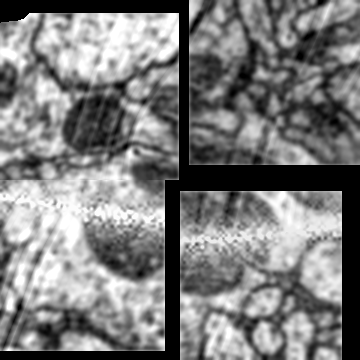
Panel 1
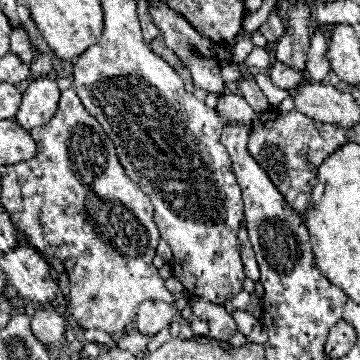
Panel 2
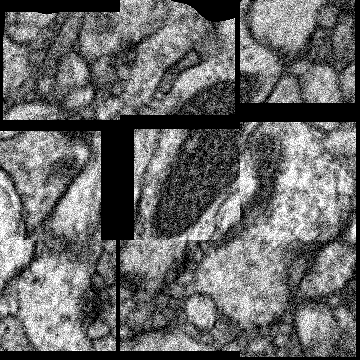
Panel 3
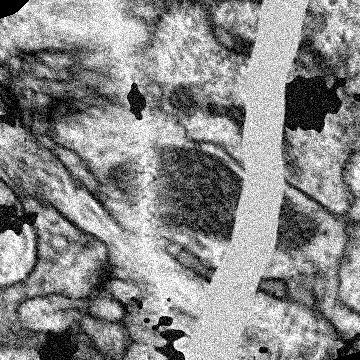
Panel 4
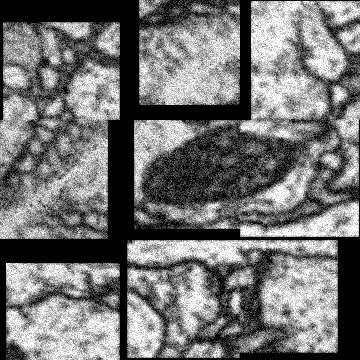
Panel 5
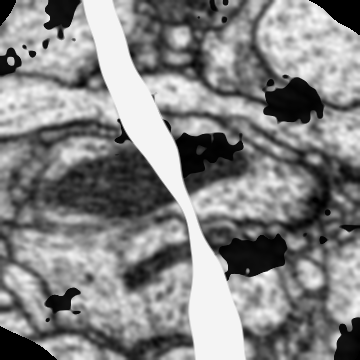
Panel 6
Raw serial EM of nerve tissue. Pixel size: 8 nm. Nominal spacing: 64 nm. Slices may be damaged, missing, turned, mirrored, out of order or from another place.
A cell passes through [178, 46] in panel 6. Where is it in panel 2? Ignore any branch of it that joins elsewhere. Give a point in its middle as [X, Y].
[285, 78]

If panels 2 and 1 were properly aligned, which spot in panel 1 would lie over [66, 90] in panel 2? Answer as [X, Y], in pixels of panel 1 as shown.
[268, 282]

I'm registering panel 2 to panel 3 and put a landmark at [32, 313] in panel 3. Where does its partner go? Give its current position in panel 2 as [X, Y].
[319, 319]

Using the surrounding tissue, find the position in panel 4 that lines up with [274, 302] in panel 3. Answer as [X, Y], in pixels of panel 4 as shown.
[198, 16]

